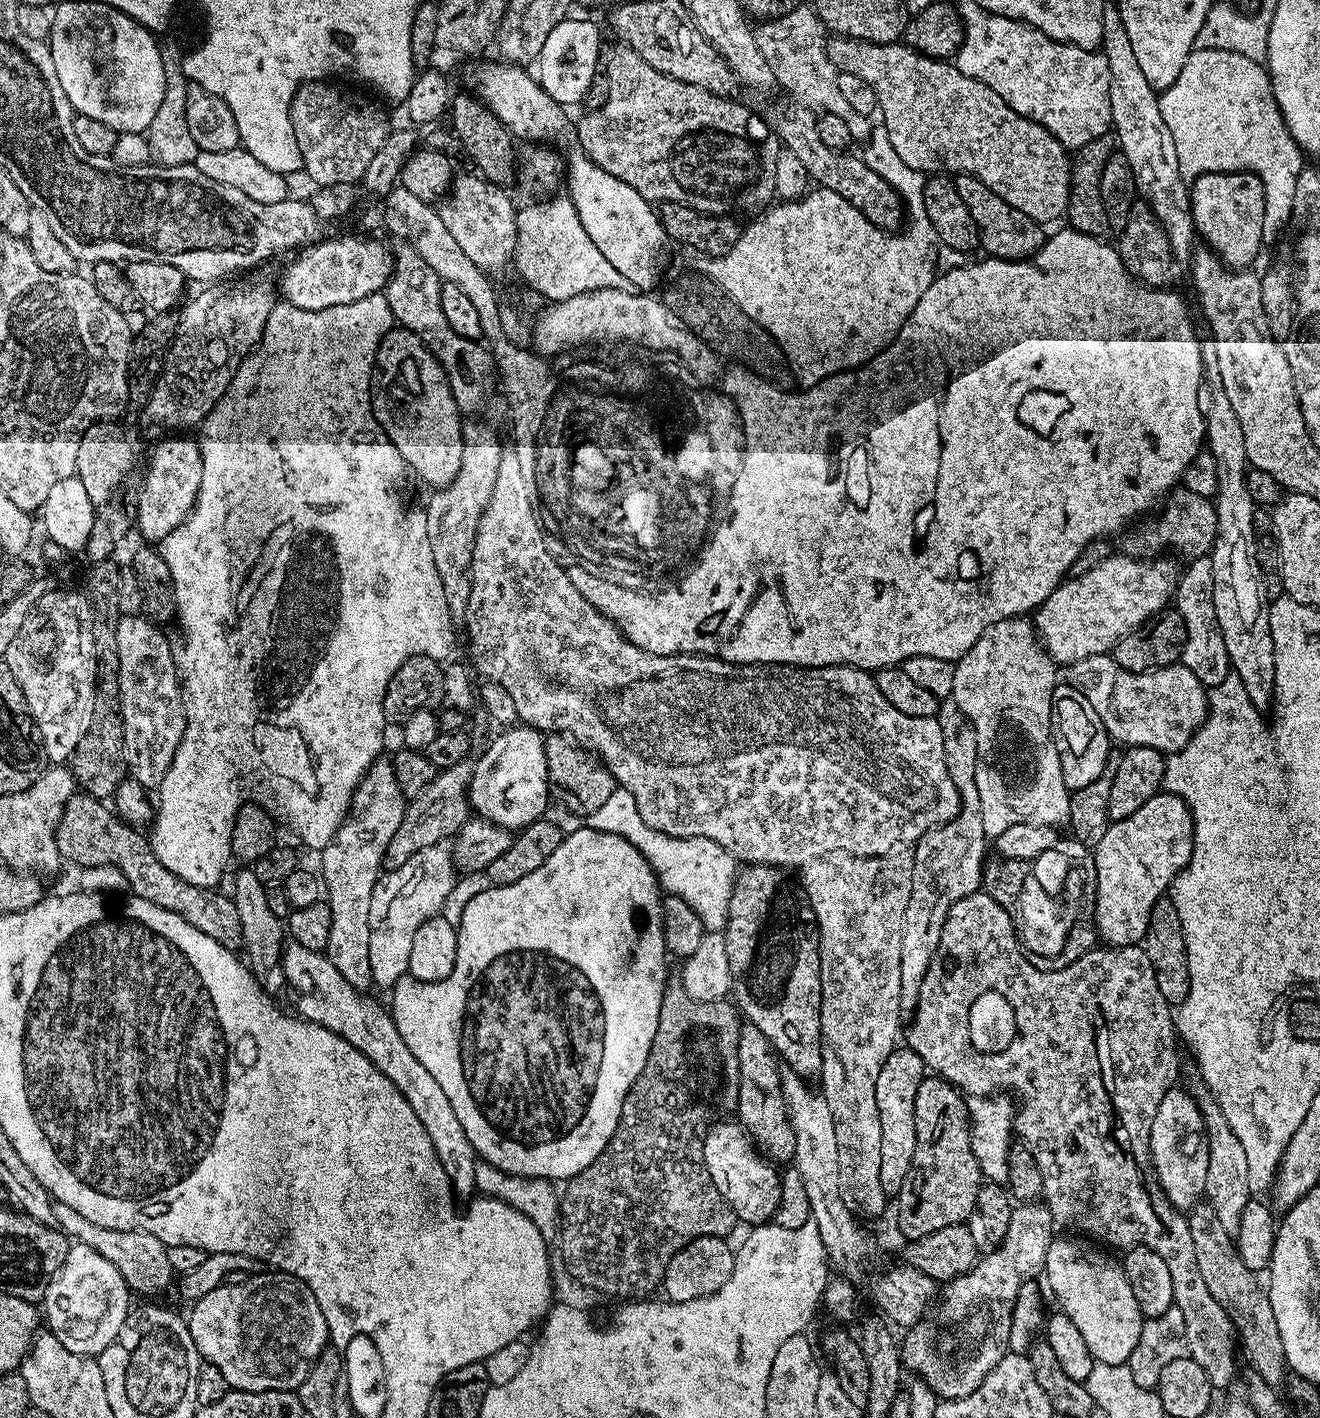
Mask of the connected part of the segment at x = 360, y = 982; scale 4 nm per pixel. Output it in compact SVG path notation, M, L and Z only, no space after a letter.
M377 758L360 779L348 815L340 823L336 837L323 845L321 852L324 853L318 867L326 889L326 902L332 911L327 958L334 962L338 974L362 993L373 987L370 974L370 898L385 867L390 838L394 838L398 826L402 826L406 807L406 793L400 788L395 763L384 759Z

